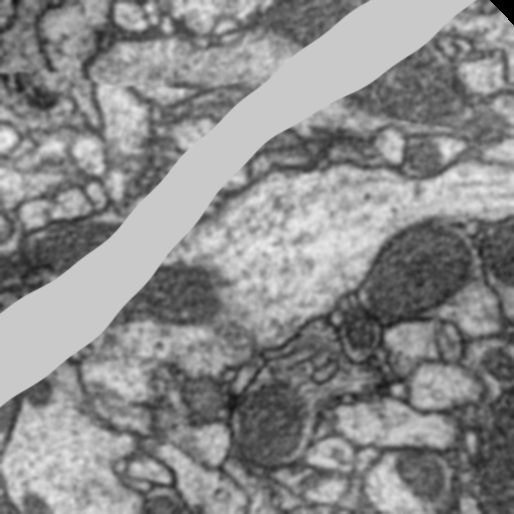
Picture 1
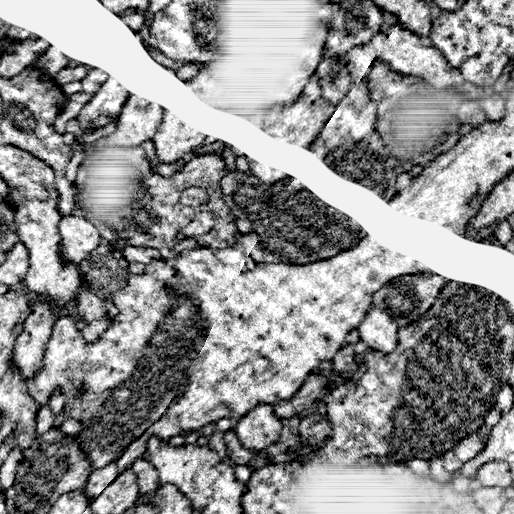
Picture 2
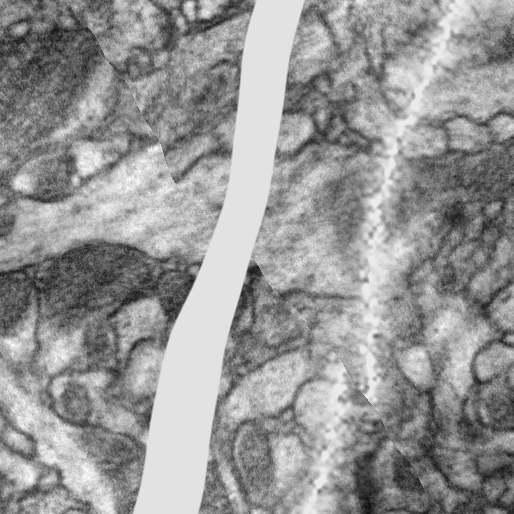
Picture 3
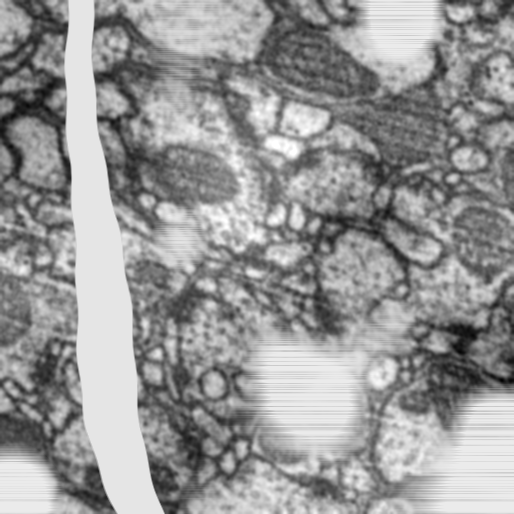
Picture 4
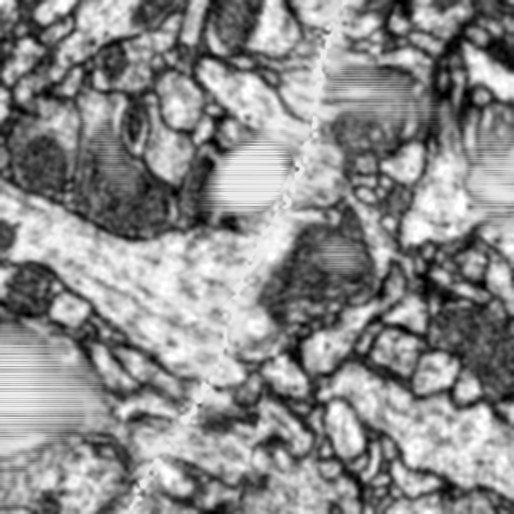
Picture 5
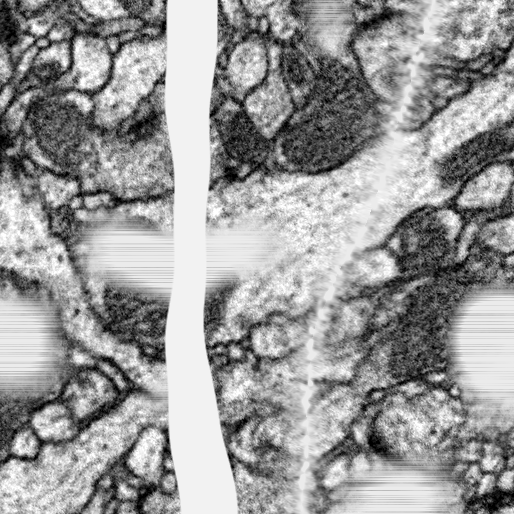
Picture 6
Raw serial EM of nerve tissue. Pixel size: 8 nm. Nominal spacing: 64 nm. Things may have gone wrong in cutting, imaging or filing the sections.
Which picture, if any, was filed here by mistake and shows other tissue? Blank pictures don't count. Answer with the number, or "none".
4

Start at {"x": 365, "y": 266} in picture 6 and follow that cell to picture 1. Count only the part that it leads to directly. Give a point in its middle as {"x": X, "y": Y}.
{"x": 390, "y": 142}

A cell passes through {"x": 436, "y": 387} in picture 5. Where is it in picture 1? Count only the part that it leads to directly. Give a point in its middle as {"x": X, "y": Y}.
{"x": 32, "y": 213}

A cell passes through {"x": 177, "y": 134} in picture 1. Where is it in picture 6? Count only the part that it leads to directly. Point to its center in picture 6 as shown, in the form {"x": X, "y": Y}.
{"x": 270, "y": 339}

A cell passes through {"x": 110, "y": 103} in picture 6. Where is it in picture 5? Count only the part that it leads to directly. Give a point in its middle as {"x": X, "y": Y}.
{"x": 250, "y": 99}

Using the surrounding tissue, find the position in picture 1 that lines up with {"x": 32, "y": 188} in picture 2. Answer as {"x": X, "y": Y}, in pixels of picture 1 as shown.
{"x": 221, "y": 508}

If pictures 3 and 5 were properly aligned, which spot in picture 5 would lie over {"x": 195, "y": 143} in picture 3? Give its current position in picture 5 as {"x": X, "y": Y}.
{"x": 162, "y": 384}

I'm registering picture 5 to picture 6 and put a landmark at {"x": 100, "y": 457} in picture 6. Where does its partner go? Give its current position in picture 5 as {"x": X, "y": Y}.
{"x": 394, "y": 425}

